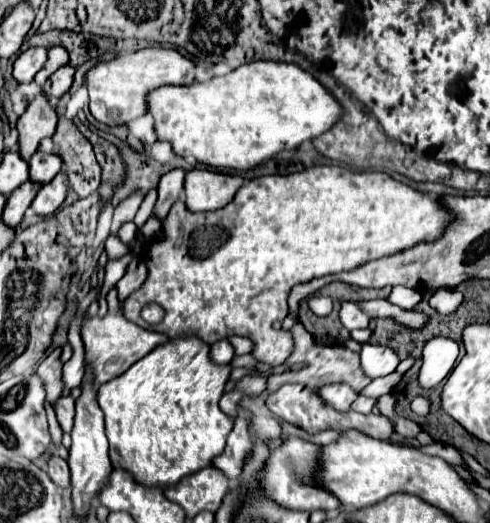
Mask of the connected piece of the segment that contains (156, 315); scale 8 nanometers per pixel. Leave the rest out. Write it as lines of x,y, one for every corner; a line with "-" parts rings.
149,303
149,305
143,307
141,317
143,317
149,325
157,325
157,323
163,321
163,317
165,317
165,309
163,309
161,305
157,305
157,303

